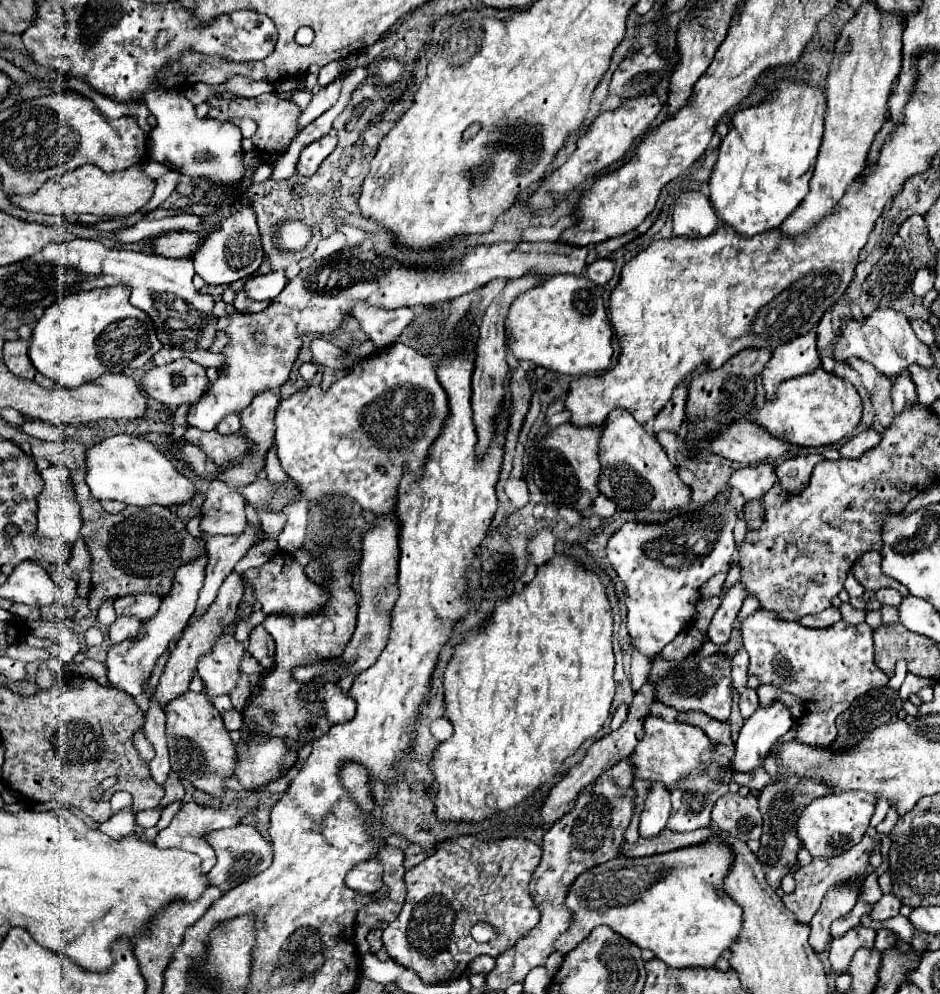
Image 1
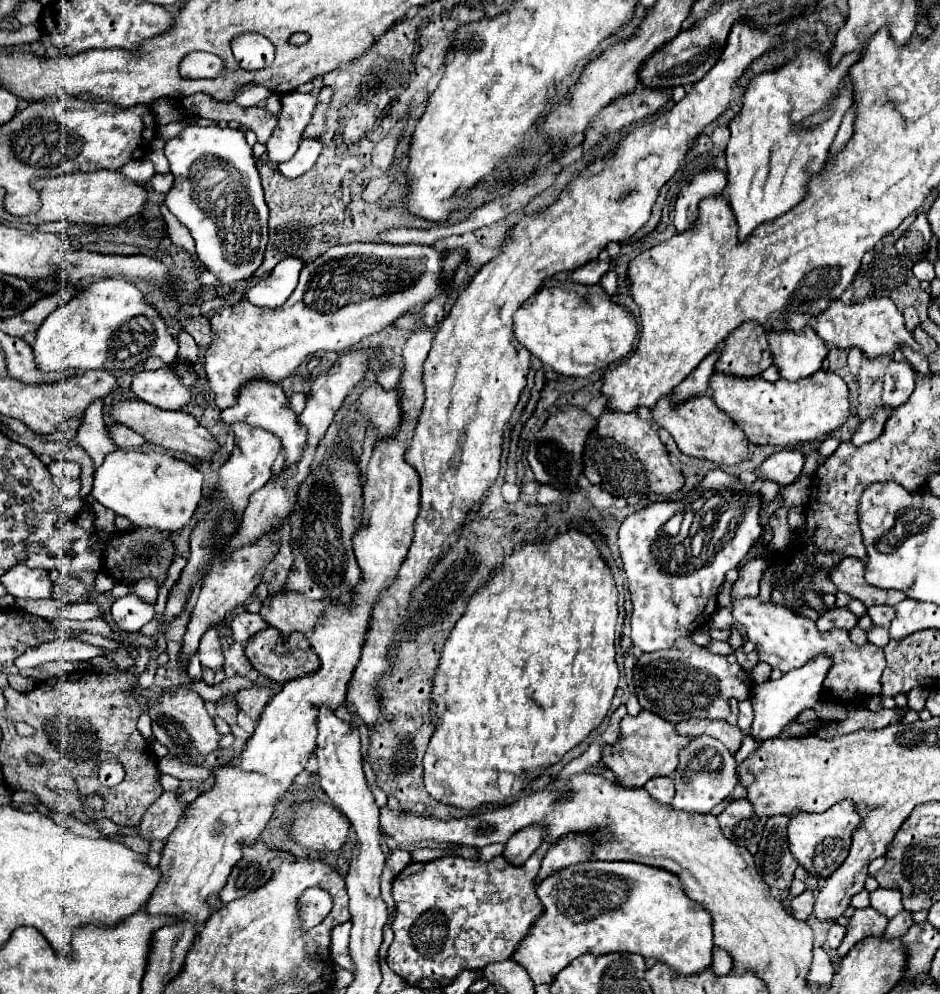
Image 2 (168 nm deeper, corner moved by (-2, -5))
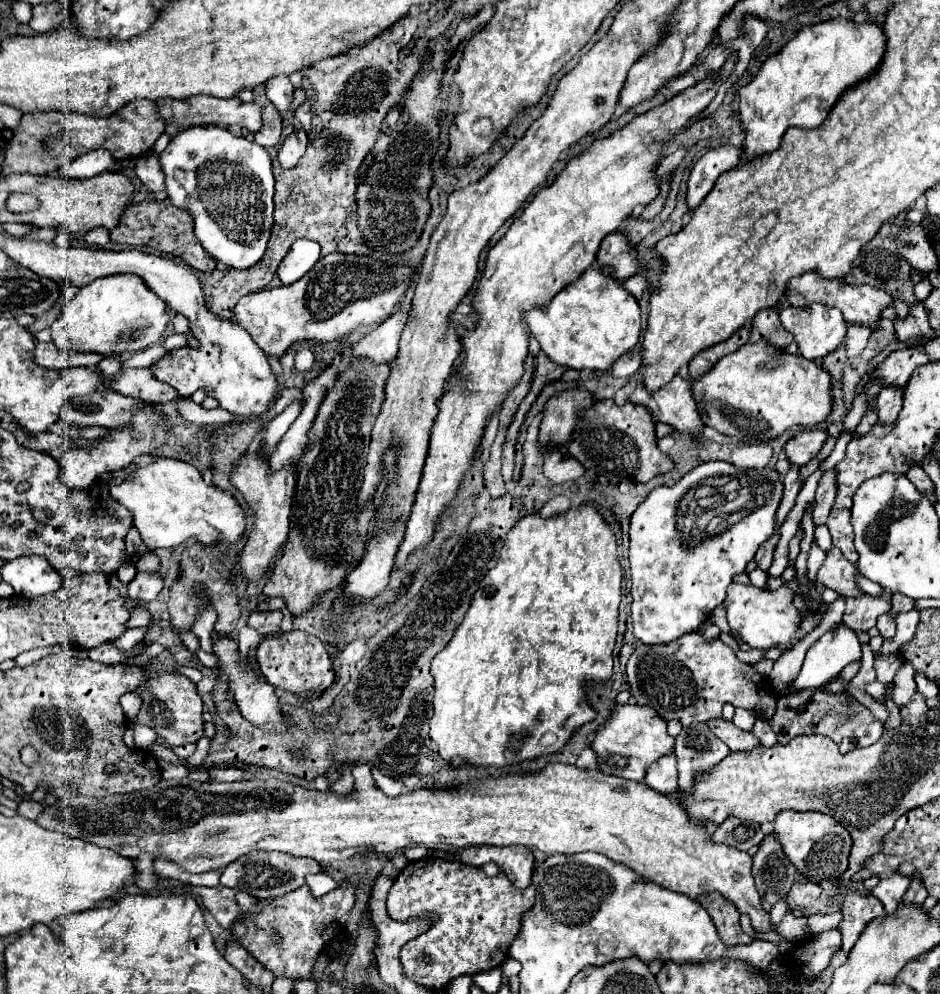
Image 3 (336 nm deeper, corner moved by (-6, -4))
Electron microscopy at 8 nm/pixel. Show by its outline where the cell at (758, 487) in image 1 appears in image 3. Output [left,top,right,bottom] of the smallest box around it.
[783,430,825,466]

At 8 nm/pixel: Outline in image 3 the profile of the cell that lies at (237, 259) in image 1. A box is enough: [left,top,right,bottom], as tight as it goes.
[159,126,273,270]

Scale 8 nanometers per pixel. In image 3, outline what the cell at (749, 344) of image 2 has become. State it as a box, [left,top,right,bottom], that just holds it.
[749,308,793,350]

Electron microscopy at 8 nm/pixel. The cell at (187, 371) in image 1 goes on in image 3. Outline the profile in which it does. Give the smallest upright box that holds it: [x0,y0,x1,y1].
[111,368,179,404]

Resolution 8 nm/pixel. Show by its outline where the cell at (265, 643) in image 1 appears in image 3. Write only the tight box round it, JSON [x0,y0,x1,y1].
[257,630,335,696]

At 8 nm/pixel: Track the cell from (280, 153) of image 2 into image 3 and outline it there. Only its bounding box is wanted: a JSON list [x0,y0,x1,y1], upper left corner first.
[267,76,295,118]

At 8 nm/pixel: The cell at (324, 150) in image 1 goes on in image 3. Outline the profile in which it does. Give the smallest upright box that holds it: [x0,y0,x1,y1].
[277,130,309,170]

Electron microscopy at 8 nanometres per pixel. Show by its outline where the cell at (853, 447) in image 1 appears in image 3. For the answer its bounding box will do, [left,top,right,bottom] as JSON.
[875,388,903,424]

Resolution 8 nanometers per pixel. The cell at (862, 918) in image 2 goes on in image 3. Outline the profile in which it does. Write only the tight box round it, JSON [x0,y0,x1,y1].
[839,894,886,954]

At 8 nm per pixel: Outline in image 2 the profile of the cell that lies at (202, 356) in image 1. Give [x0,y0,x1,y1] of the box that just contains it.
[177,331,199,363]

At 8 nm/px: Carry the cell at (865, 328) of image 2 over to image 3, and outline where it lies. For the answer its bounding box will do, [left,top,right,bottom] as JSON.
[787,272,893,330]

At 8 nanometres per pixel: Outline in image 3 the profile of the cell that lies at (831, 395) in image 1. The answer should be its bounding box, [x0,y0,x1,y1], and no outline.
[691,340,833,444]

